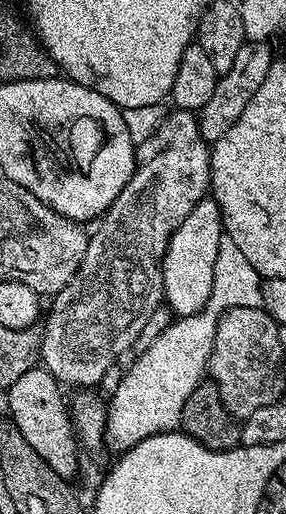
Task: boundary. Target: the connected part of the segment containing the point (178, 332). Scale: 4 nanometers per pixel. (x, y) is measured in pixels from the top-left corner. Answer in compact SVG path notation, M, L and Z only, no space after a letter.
M225 235L219 244L217 261L213 267L213 291L209 295L203 310L188 317L172 320L172 325L164 333L157 334L152 339L151 346L128 367L127 374L118 378L119 386L115 393L110 394L105 405L105 443L107 447L109 445L113 449L119 449L118 451L126 451L157 433L170 433L180 428L179 420L185 401L189 395L193 394L193 389L204 380L207 373L207 359L211 354L217 323L221 315L233 307L262 306L262 286L263 281L253 267L253 263L249 263L249 259L245 259L245 254L237 248L237 243L233 243L233 239Z

